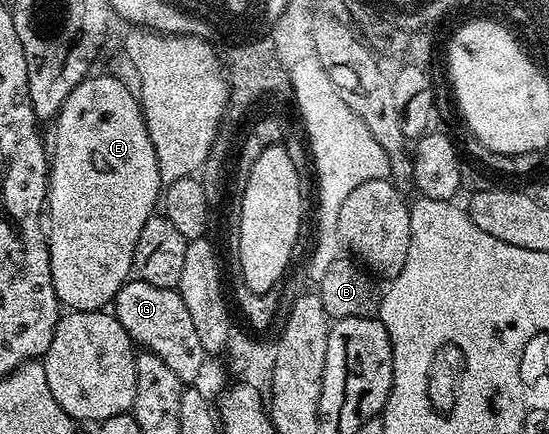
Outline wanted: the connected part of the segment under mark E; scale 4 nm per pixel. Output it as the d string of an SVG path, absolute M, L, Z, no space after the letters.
M90 74L82 80L79 86L63 102L61 111L55 117L57 133L51 140L51 167L49 170L49 190L47 193L47 239L49 242L49 261L51 262L51 278L55 286L55 294L58 301L66 309L74 312L100 312L106 306L112 305L113 293L118 292L125 281L130 279L133 270L133 251L135 242L139 242L139 230L147 222L147 218L154 215L156 206L159 204L159 197L163 192L163 185L159 178L159 166L155 158L155 146L147 134L145 116L141 113L141 101L135 95L134 89L116 80L113 76L96 76Z

